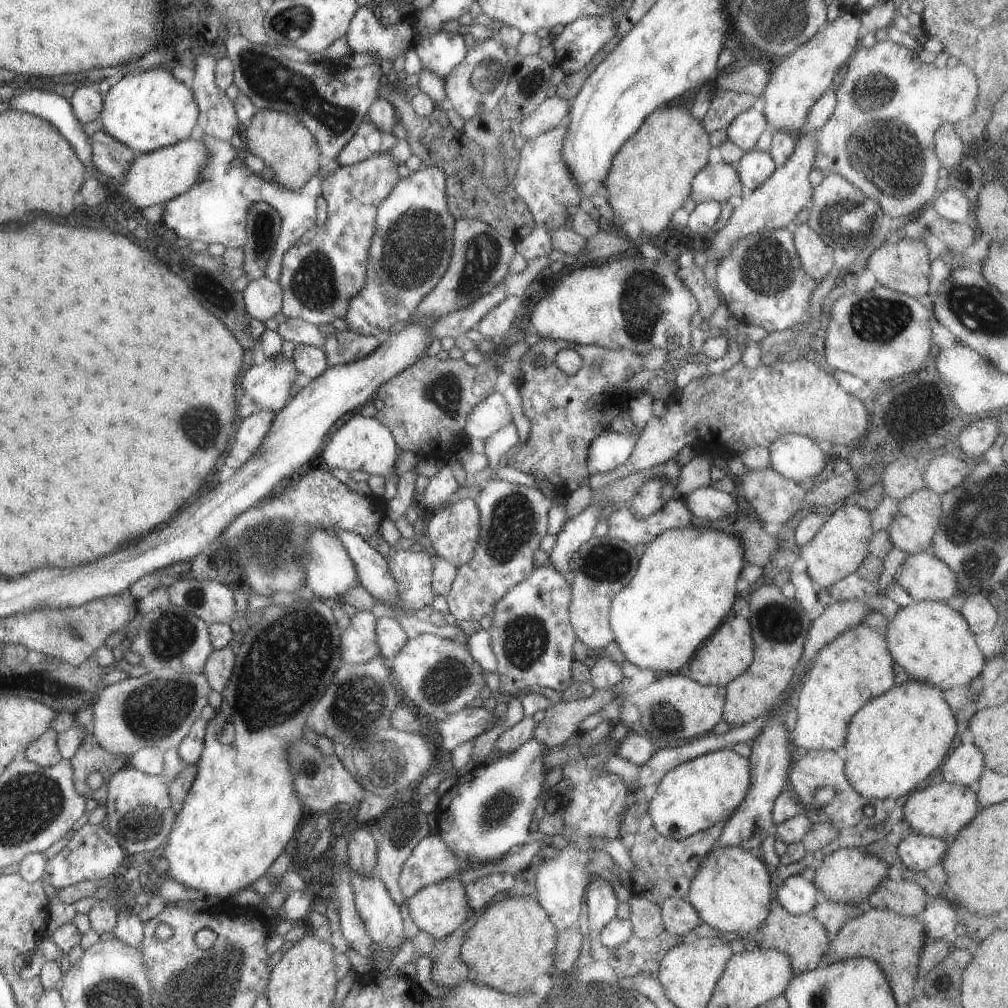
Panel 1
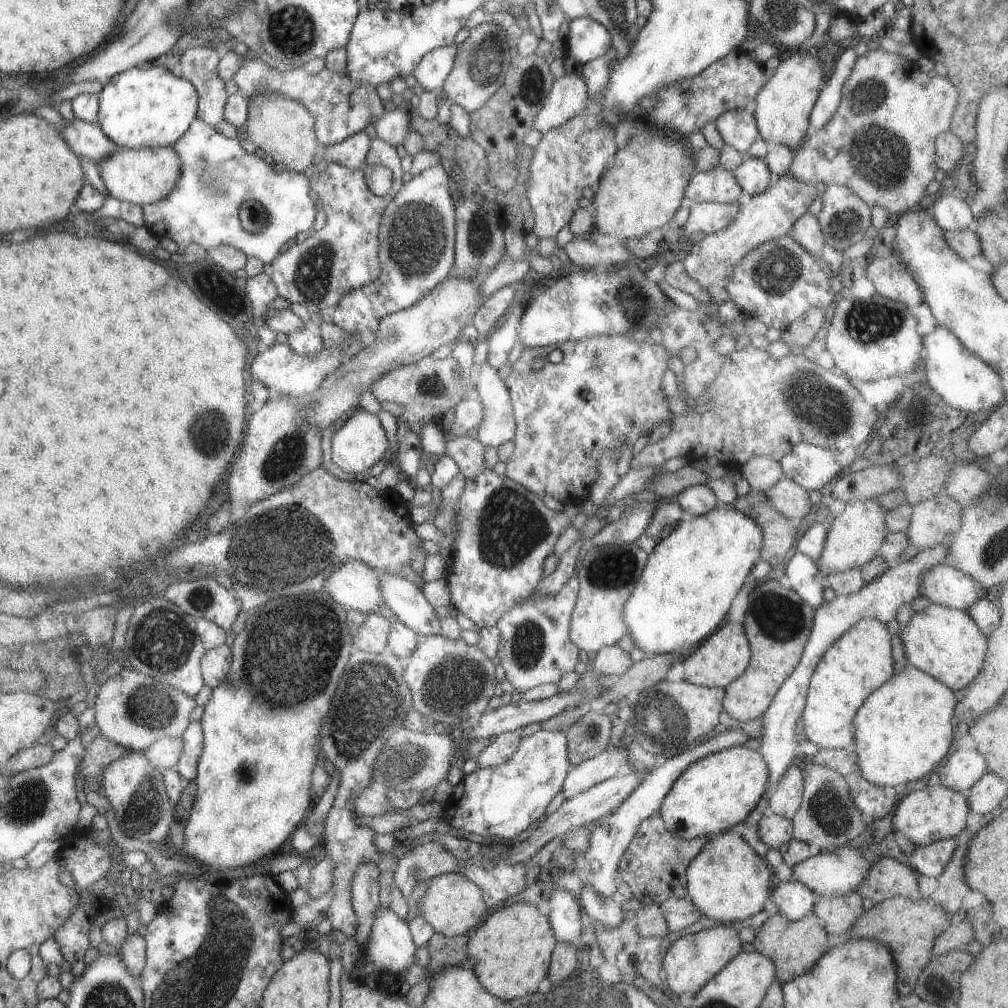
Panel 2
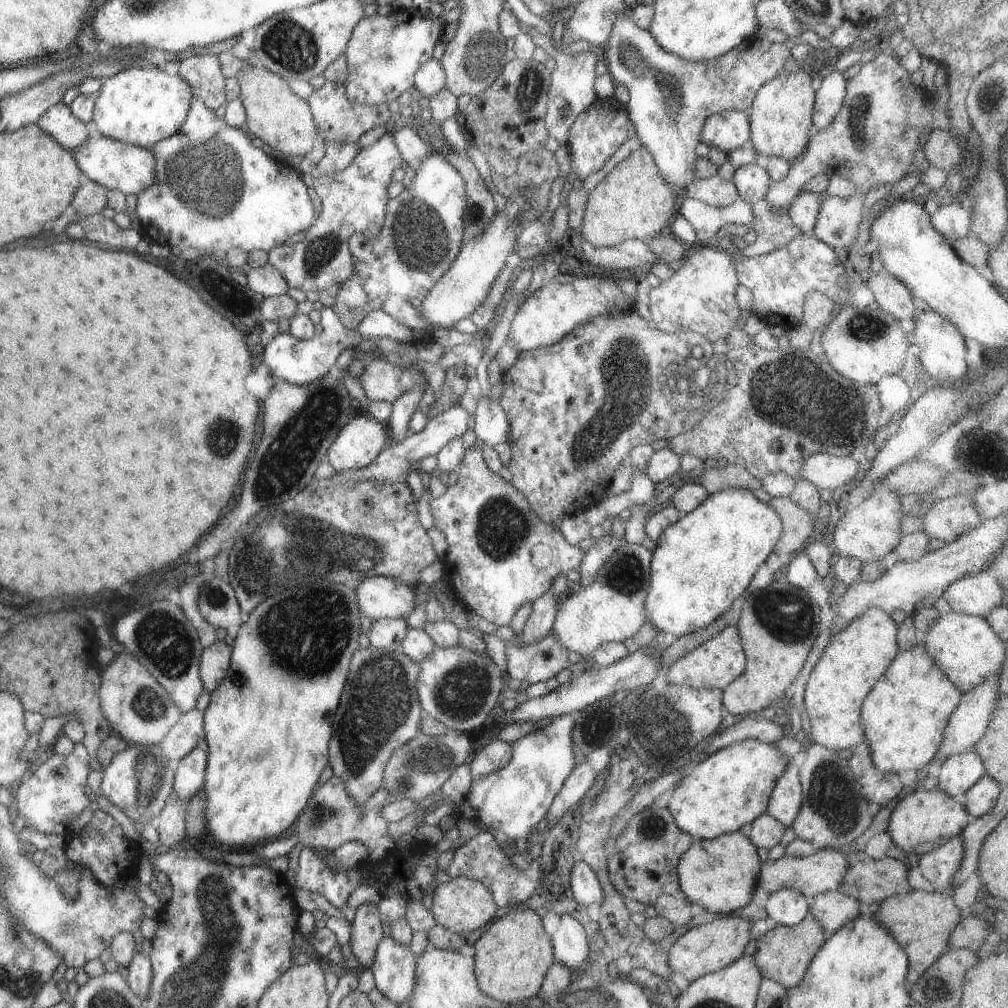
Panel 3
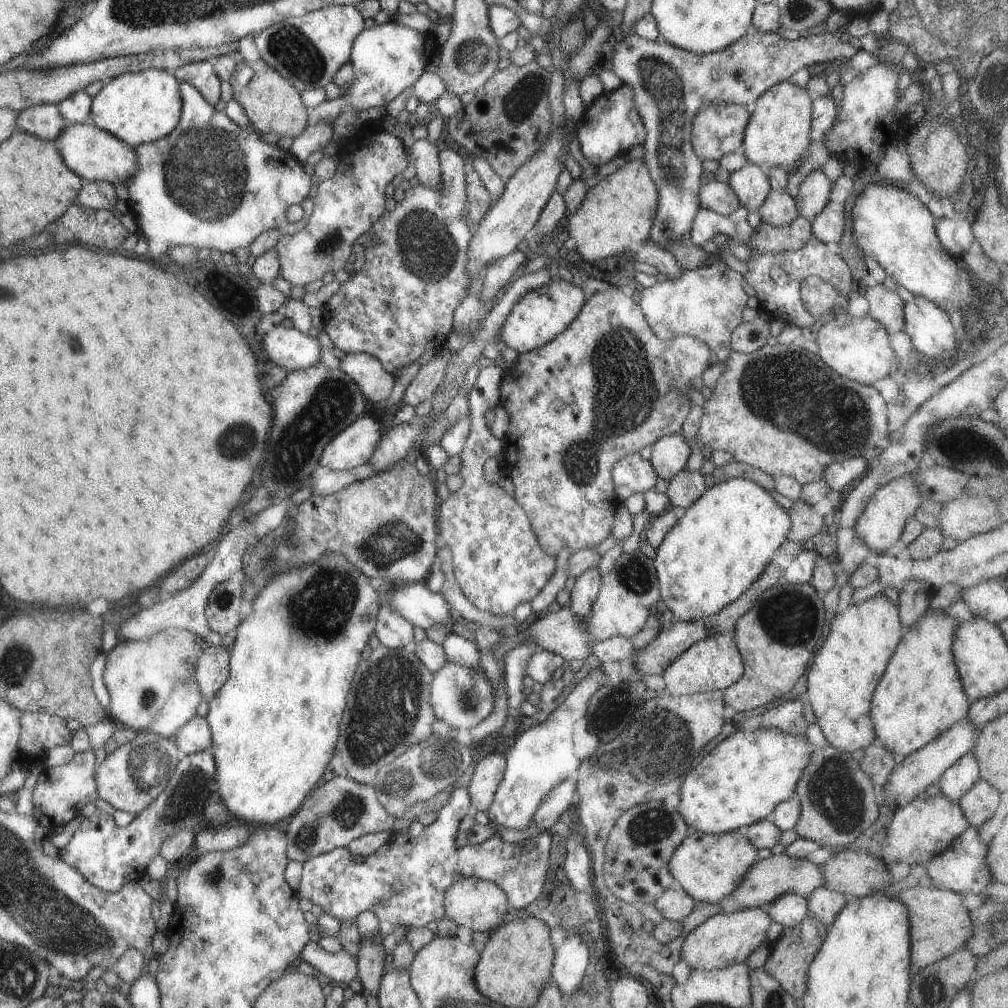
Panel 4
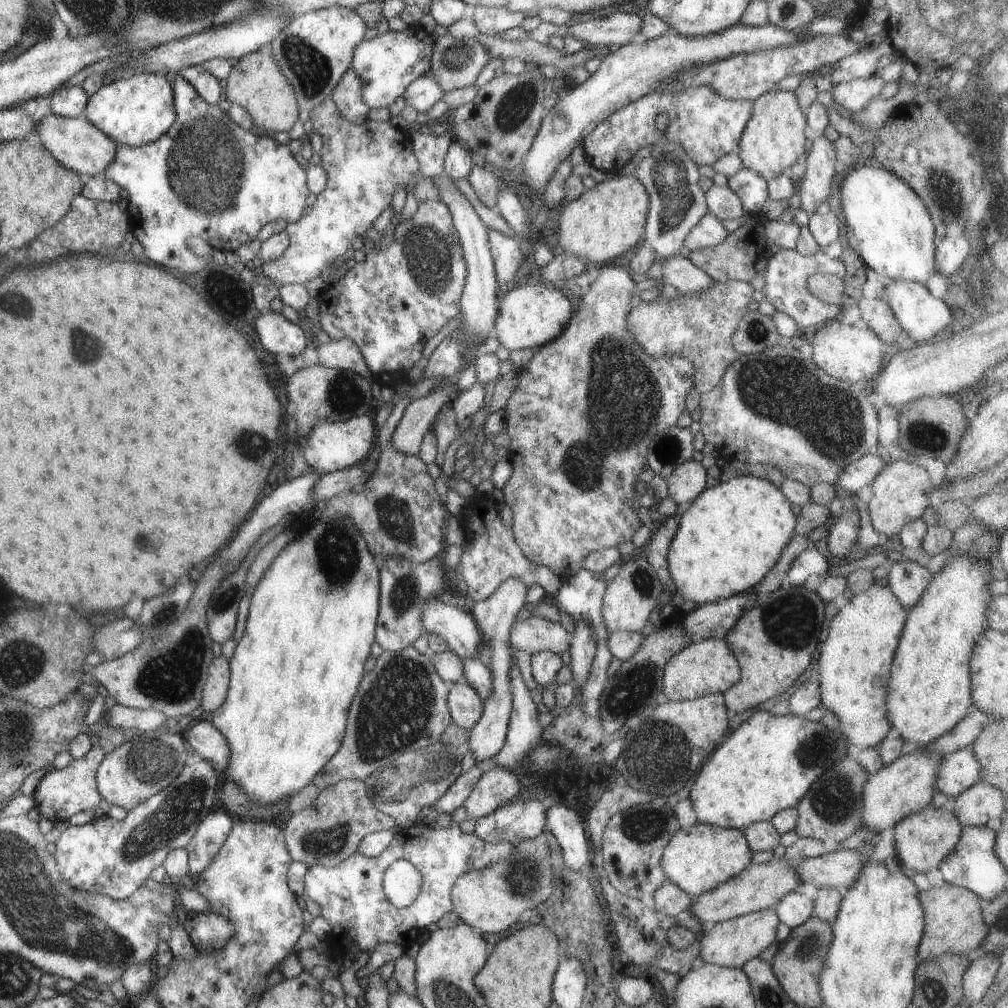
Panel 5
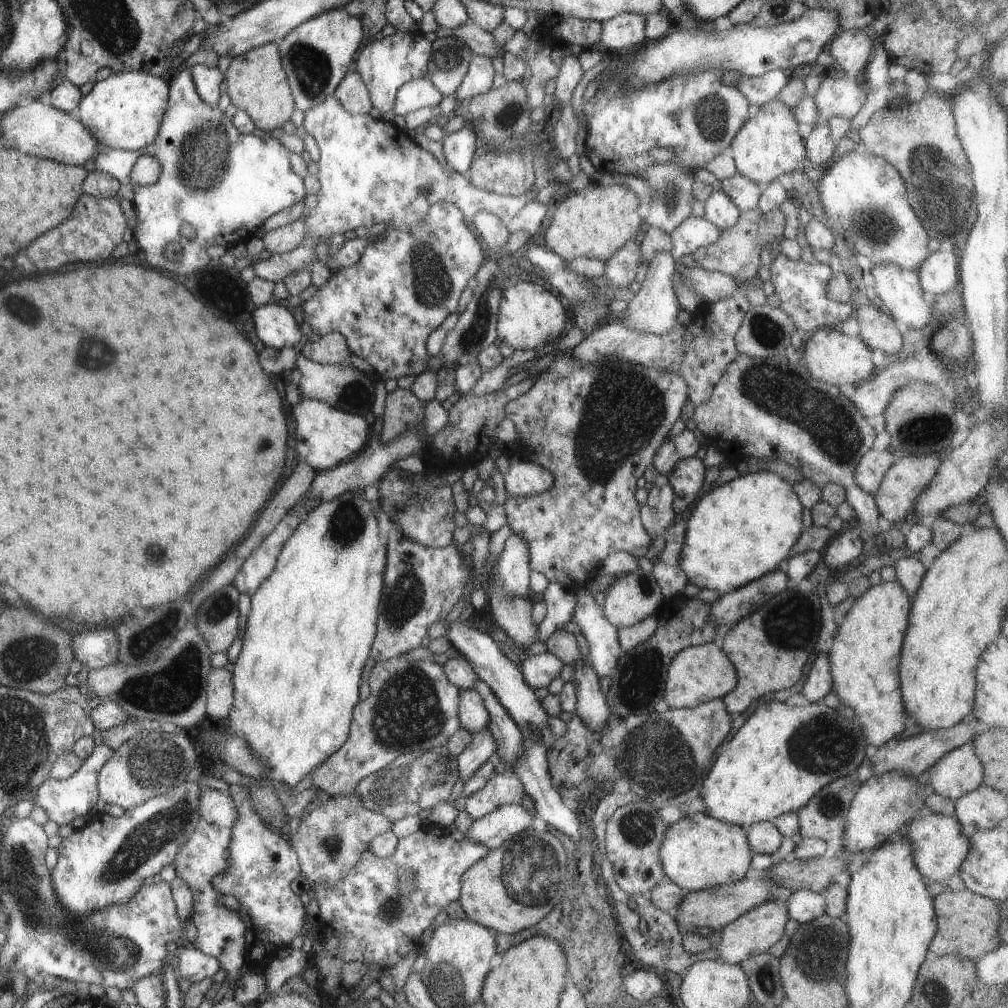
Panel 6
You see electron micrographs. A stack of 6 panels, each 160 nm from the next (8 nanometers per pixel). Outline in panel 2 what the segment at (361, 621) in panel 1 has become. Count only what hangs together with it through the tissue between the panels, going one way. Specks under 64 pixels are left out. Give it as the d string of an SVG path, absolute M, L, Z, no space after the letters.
M369 613L351 639L351 649L377 654L386 648L390 622L382 615Z

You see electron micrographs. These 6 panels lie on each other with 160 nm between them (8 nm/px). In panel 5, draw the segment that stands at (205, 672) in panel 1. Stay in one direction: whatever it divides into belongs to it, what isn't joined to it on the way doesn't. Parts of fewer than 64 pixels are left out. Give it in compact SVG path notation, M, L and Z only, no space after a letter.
M222 656L210 660L205 682L200 694L200 706L204 715L212 713L221 706L228 687L228 660Z

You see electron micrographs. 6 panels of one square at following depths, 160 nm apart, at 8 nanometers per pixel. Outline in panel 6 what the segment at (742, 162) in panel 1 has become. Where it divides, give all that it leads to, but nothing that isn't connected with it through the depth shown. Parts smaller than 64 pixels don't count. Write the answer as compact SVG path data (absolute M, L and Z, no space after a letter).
M736 172L728 179L720 180L719 184L720 189L736 204L740 212L756 208L760 197L756 182Z

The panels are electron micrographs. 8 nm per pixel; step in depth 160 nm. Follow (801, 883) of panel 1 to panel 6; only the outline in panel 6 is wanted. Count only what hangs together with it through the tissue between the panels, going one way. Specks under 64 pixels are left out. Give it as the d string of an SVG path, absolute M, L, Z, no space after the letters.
M797 889L784 902L791 920L808 923L824 913L824 898L809 889Z

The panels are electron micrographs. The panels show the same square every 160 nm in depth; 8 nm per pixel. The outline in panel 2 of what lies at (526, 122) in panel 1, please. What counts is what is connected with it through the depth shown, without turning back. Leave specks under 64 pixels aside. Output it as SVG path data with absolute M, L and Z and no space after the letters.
M563 73L553 79L541 110L532 118L532 128L541 134L549 132L567 122L589 102L582 75Z

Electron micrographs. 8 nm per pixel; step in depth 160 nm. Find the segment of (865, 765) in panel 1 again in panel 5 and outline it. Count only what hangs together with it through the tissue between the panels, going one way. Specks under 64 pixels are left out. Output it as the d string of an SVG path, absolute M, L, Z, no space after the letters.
M955 555L954 557L951 557L948 560L948 563L945 563L940 571L937 571L932 575L932 579L929 581L929 584L927 584L927 588L925 588L921 593L919 600L917 600L917 602L915 602L915 604L913 604L913 606L911 606L911 608L906 612L904 625L898 638L892 663L890 664L889 682L885 684L885 686L887 686L887 698L885 699L884 707L886 708L886 719L889 721L890 728L895 730L895 732L904 740L908 748L921 748L921 746L925 746L928 742L935 740L938 736L949 732L949 730L951 730L957 722L965 716L965 713L972 708L968 662L977 637L986 627L985 611L988 602L992 597L987 591L987 586L989 586L989 582L992 581L988 575L989 569L990 566L986 567L981 561L976 561L975 559L966 557L965 555Z

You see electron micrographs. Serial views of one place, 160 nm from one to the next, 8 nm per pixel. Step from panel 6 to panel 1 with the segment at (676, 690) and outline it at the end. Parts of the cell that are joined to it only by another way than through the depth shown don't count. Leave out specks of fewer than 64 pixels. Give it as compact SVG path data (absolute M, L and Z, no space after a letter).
M739 614L727 616L715 632L705 640L694 656L687 662L687 677L698 684L725 687L733 678L740 676L752 662L753 644L751 628L747 620Z

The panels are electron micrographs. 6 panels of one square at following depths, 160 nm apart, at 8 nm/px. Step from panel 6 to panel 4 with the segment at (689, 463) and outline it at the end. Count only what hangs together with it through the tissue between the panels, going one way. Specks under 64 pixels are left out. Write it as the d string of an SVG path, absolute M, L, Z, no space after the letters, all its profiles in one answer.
M685 468L670 478L666 489L666 498L670 502L670 507L686 509L693 504L706 489L703 478L699 471L687 471Z

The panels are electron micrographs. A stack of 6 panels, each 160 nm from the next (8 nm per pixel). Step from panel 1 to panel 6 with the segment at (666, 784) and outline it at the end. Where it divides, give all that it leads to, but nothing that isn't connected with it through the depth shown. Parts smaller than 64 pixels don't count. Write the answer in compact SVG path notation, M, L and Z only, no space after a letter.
M780 701L762 703L731 736L725 750L717 752L701 784L701 800L706 815L742 828L759 821L772 821L788 812L797 812L826 784L850 775L864 762L866 740L854 720L845 720L823 702L785 705Z

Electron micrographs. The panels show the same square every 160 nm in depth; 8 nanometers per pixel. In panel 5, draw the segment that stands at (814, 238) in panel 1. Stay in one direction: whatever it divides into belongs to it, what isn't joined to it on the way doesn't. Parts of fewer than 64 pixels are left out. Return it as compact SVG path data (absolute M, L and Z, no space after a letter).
M824 136L816 138L810 144L809 152L804 154L805 174L798 182L800 209L809 216L817 205L827 200L831 177L836 171L834 143Z

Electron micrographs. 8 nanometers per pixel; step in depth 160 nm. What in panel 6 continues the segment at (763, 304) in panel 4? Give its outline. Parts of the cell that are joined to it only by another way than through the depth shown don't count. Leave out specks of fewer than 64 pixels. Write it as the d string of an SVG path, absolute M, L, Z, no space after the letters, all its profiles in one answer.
M779 253L767 266L770 272L770 282L774 288L774 294L779 298L779 308L791 319L794 328L800 334L814 332L823 327L835 328L836 324L843 322L851 314L851 302L837 303L828 299L825 294L825 283L833 274L831 267L815 260L805 263L804 261L791 260Z

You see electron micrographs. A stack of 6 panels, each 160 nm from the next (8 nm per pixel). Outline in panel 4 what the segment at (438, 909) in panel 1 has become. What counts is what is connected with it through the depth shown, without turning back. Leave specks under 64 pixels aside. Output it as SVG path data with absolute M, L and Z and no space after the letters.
M462 877L453 881L444 892L443 899L444 917L449 919L457 926L465 926L471 932L483 932L498 927L503 916L507 914L510 906L508 905L507 895L501 887L494 882L478 879L475 877Z

